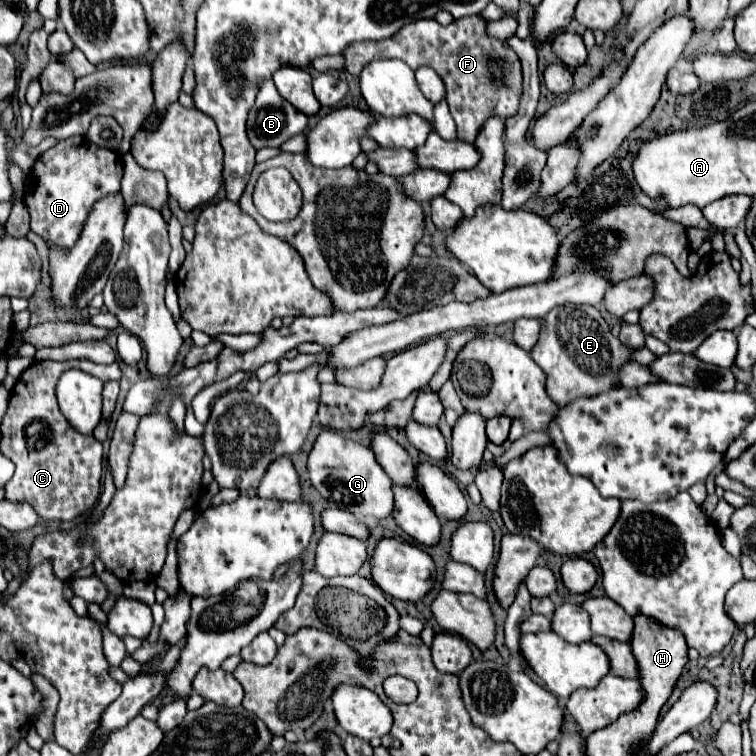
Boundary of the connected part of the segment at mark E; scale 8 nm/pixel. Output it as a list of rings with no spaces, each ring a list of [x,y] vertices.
[[[559,305],[559,309],[551,309],[541,323],[543,333],[539,335],[531,357],[545,369],[547,393],[559,407],[565,407],[579,397],[597,397],[619,387],[619,371],[625,363],[633,361],[633,349],[611,335],[599,309],[591,305]]]

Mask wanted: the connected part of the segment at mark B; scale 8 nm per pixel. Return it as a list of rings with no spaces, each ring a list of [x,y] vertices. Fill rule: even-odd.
[[[263,81],[247,119],[247,135],[253,147],[279,147],[289,137],[303,133],[307,125],[307,115],[287,103],[277,93],[273,81]]]

